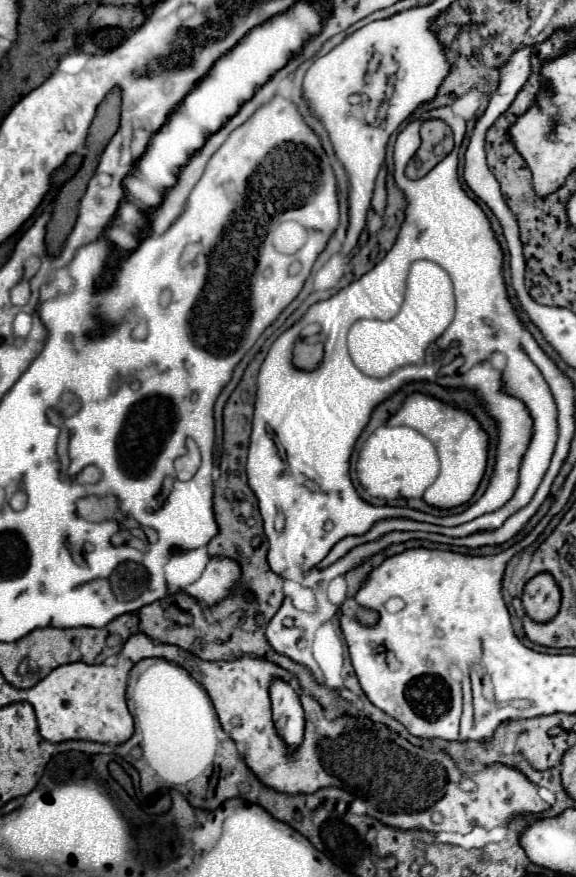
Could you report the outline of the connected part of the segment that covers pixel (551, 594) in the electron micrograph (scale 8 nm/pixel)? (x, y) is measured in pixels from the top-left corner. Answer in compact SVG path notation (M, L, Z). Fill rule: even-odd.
M540 572L524 586L522 606L534 622L550 622L560 610L560 588L550 572Z

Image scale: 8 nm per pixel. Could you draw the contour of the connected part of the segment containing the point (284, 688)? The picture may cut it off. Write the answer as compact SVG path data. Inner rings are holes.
M274 678L270 684L270 702L278 734L292 750L298 748L304 734L304 710L298 692L288 682Z

